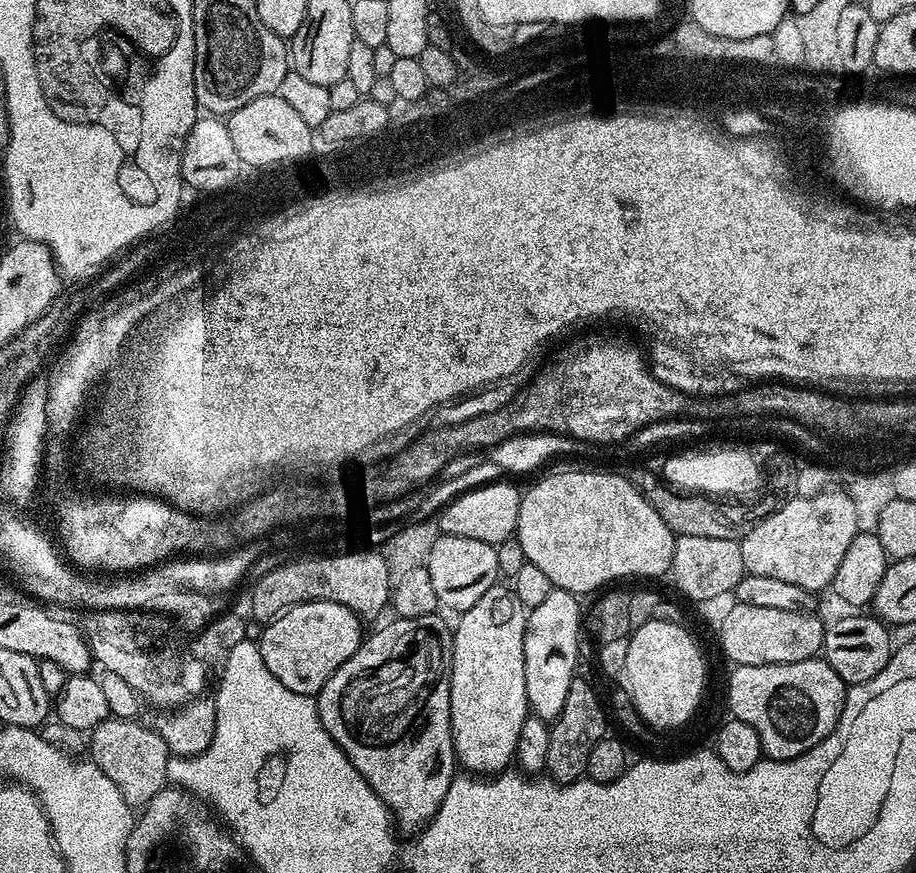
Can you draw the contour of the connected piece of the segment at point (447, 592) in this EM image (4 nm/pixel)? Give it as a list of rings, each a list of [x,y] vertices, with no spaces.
[[[438,535],[430,550],[426,567],[441,605],[445,609],[456,608],[457,613],[474,606],[474,602],[478,602],[478,598],[486,594],[486,590],[497,587],[501,579],[495,547],[486,542],[478,542],[478,538]]]

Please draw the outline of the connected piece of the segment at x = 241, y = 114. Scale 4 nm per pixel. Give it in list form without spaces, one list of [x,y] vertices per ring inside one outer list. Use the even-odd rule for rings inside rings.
[[[278,94],[254,98],[254,102],[246,102],[246,106],[230,113],[226,123],[230,130],[230,139],[234,142],[234,150],[238,150],[241,165],[247,166],[249,169],[254,166],[272,165],[274,160],[292,160],[292,156],[301,156],[302,152],[313,155],[313,129],[308,128],[306,122],[302,122],[302,118],[288,103],[282,102],[282,98]]]

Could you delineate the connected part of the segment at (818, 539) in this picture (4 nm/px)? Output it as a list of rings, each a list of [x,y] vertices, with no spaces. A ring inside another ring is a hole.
[[[822,491],[814,497],[797,495],[788,500],[781,508],[776,508],[756,521],[745,536],[739,539],[742,550],[742,562],[747,574],[763,574],[766,578],[778,578],[782,582],[790,582],[794,586],[802,586],[808,592],[820,594],[832,583],[842,557],[850,542],[854,542],[856,533],[861,531],[860,516],[856,513],[856,504],[844,492]]]

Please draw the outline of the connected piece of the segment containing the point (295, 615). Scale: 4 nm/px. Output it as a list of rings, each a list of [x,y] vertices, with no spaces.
[[[311,600],[295,604],[263,625],[258,637],[262,662],[266,662],[266,670],[270,670],[286,690],[315,697],[336,673],[338,666],[360,649],[360,624],[361,617],[338,602]]]

